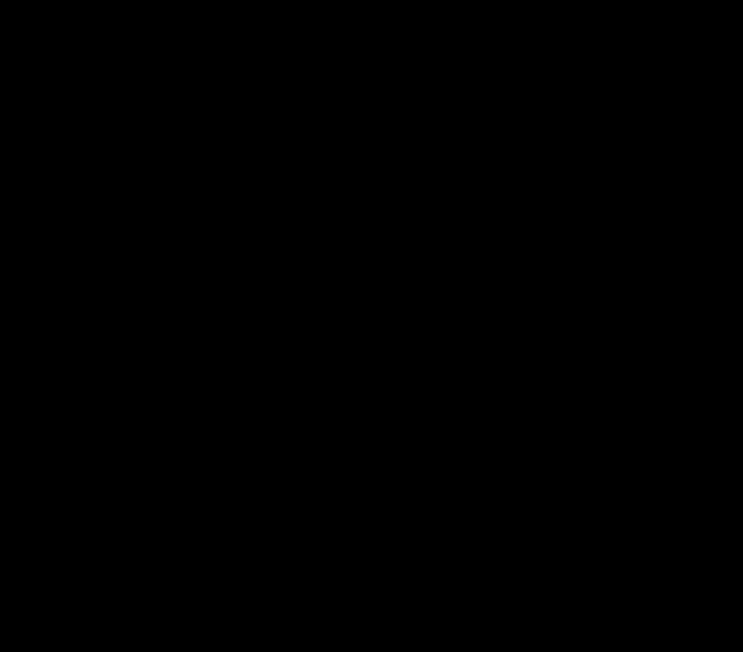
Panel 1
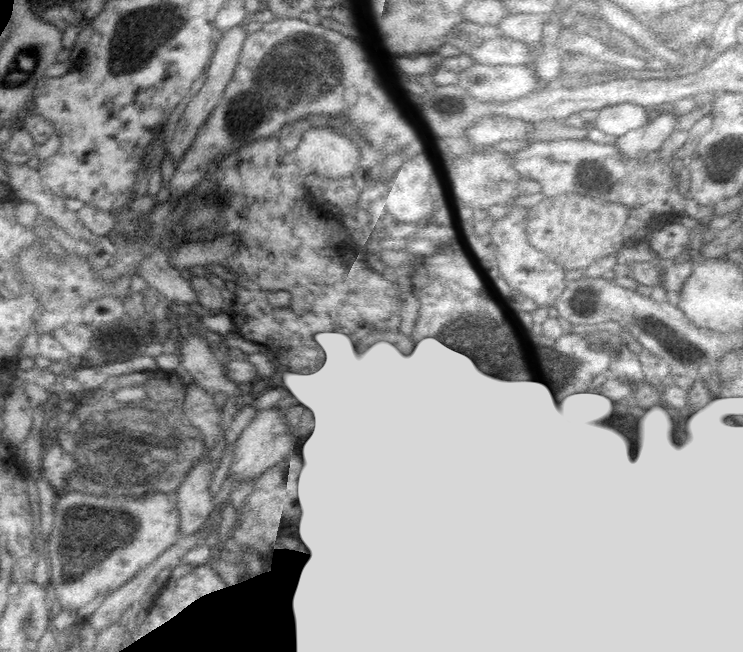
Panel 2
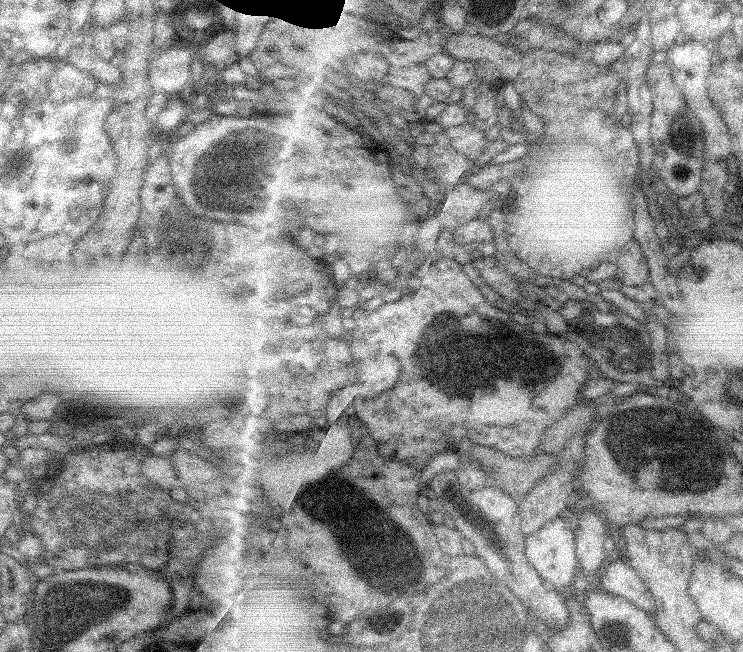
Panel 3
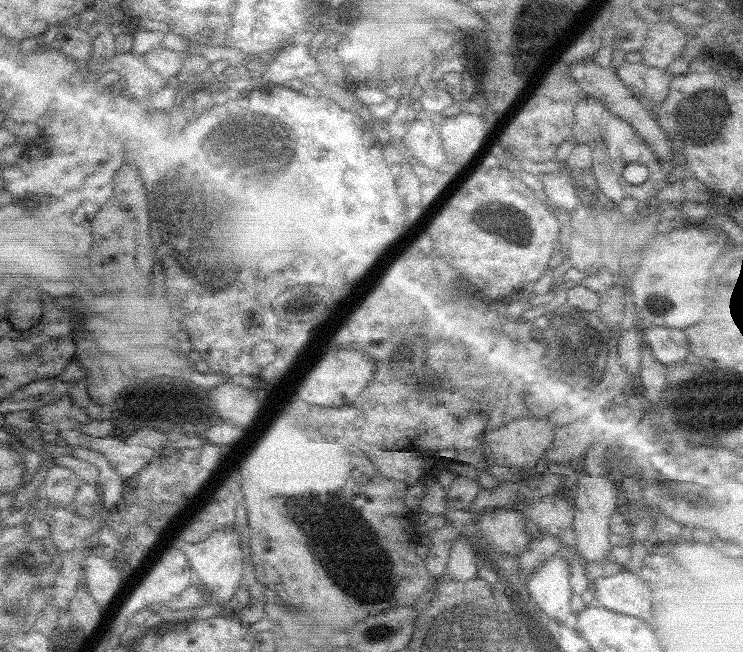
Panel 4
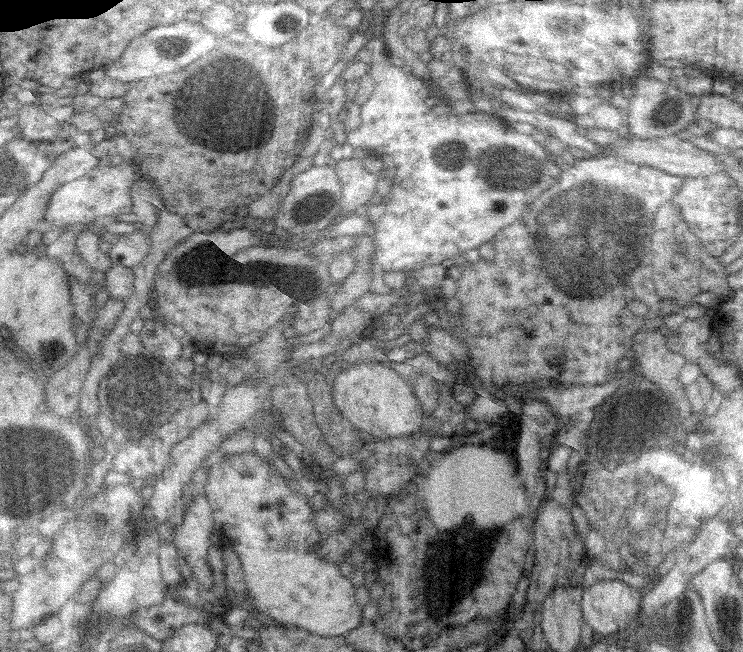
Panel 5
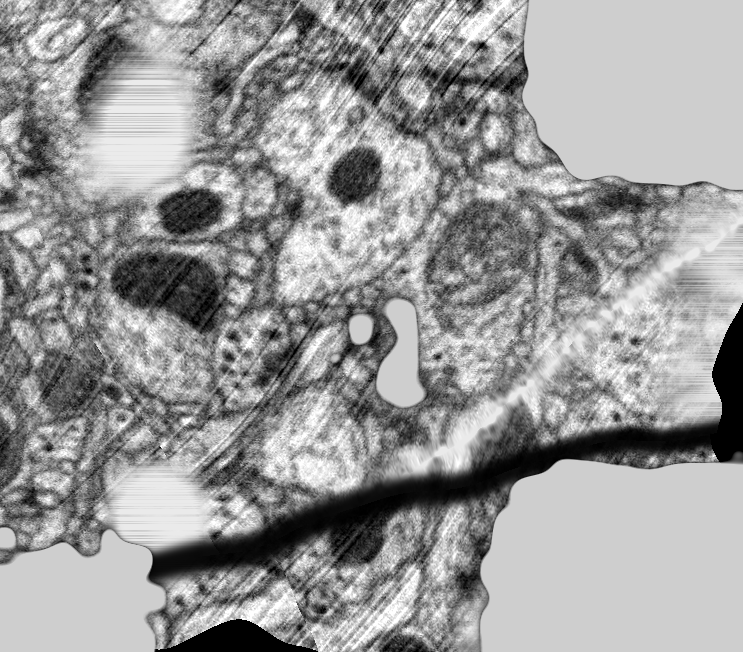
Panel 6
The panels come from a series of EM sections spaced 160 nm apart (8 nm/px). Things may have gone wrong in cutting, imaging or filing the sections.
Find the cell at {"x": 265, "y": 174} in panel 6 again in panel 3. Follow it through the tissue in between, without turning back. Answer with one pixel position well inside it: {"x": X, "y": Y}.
{"x": 454, "y": 168}

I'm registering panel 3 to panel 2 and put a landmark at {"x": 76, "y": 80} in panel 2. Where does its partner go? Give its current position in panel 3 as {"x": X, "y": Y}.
{"x": 9, "y": 184}

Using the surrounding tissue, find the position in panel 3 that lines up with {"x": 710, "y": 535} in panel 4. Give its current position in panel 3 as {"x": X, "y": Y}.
{"x": 696, "y": 512}

